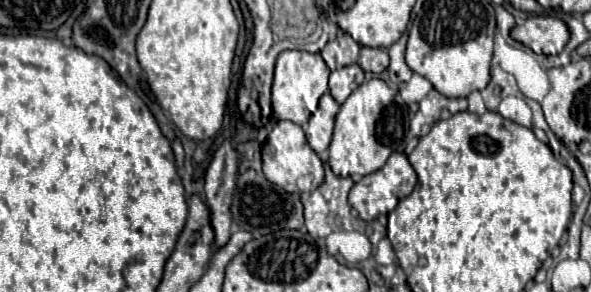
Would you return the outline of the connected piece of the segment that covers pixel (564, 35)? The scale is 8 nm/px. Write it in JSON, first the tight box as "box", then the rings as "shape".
{"box":[511,16,569,54],"shape":[[[529,16],[511,30],[511,38],[531,48],[535,54],[559,54],[569,40],[569,28],[553,16]]]}

